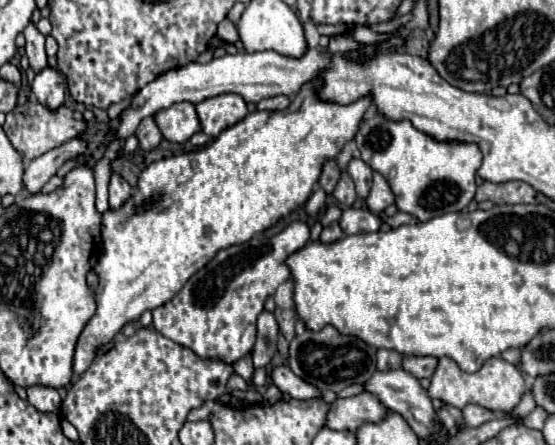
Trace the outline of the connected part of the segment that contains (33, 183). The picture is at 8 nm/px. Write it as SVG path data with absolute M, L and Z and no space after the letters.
M72 138L72 140L68 140L66 144L62 144L62 146L58 146L58 148L52 148L52 150L48 150L46 154L42 154L42 156L26 162L24 188L26 188L30 194L36 194L36 192L58 172L58 168L60 168L64 162L68 162L68 160L84 154L86 148L88 148L86 140L82 140L82 138Z

